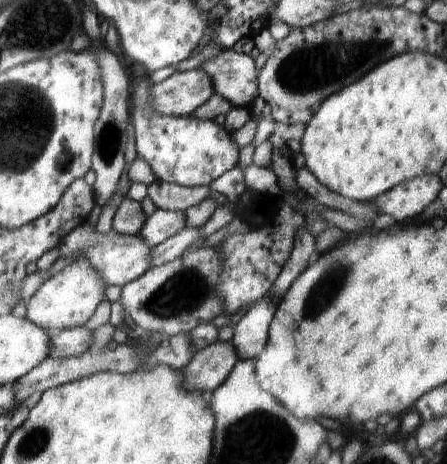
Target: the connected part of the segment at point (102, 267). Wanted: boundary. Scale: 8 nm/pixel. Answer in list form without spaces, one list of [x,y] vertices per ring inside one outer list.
[[[93,221],[75,227],[60,246],[59,257],[72,257],[83,251],[86,254],[91,268],[102,278],[108,286],[119,286],[123,288],[132,280],[138,279],[150,268],[150,248],[139,235],[122,235],[113,230],[109,234],[100,235],[93,225]]]

